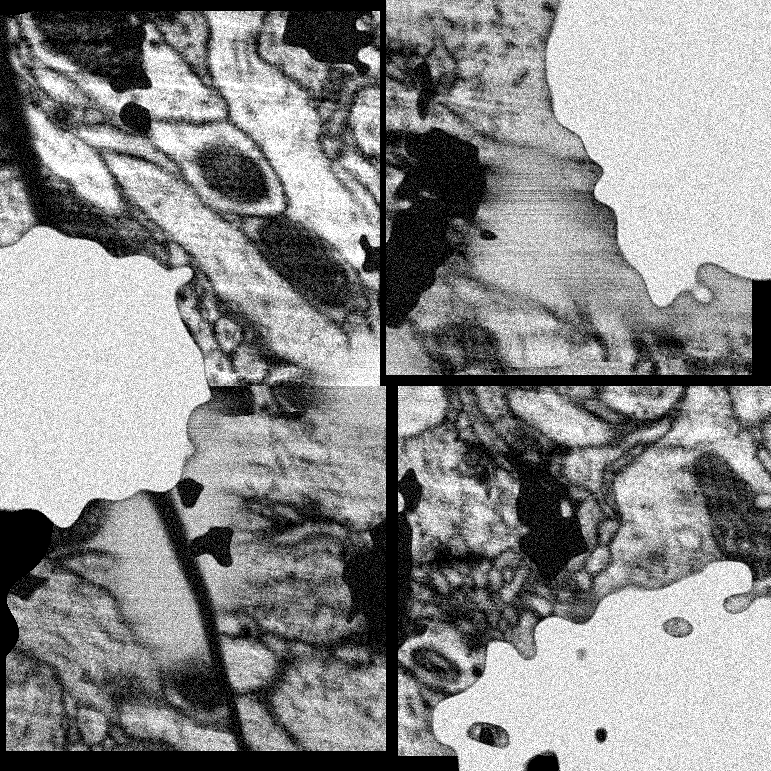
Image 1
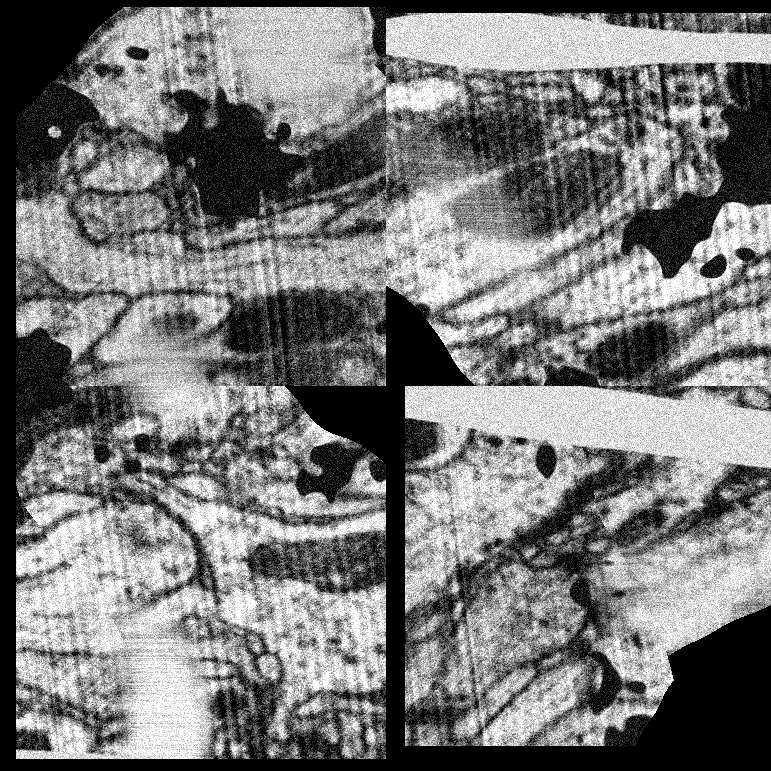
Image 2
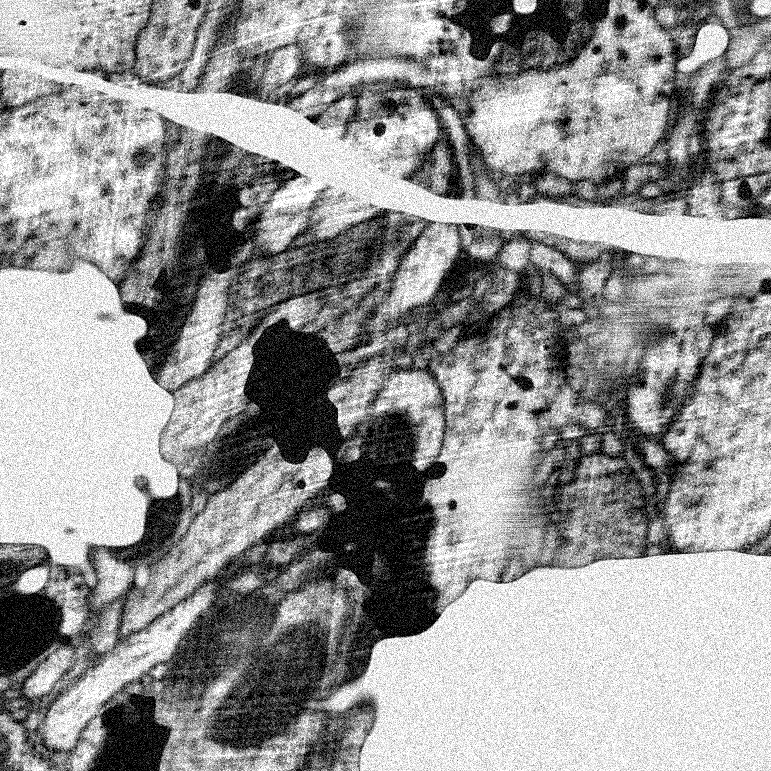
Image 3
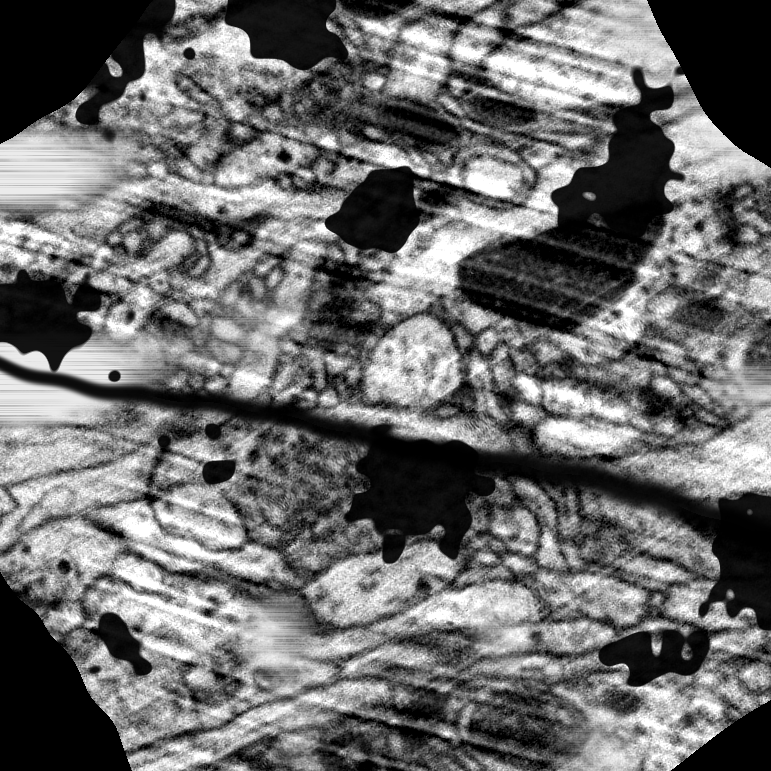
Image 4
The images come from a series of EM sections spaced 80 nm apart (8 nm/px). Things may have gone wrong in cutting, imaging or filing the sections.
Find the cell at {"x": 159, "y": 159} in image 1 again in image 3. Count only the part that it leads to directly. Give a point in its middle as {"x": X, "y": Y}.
{"x": 103, "y": 638}

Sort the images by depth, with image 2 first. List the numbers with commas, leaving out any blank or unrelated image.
2, 1, 3, 4

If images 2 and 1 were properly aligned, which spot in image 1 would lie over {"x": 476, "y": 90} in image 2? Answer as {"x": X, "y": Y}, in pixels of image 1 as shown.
{"x": 115, "y": 192}

